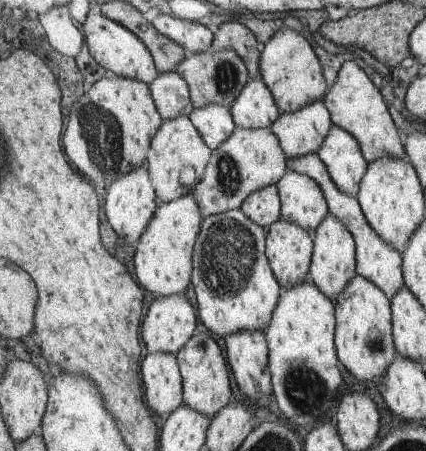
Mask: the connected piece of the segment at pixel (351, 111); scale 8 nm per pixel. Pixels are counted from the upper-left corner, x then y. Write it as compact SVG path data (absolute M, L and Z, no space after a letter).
M348 59L341 66L337 73L334 86L330 88L328 95L322 101L333 114L334 125L345 129L348 133L357 138L361 152L368 159L368 162L375 162L381 158L406 159L404 147L400 143L398 129L392 123L392 117L388 113L388 107L380 95L380 91L372 85L372 81L366 77L366 73Z

